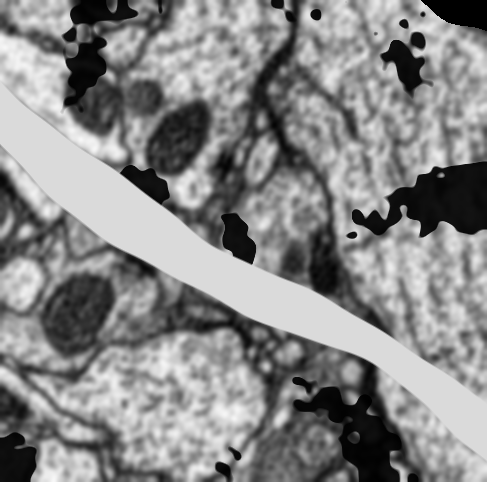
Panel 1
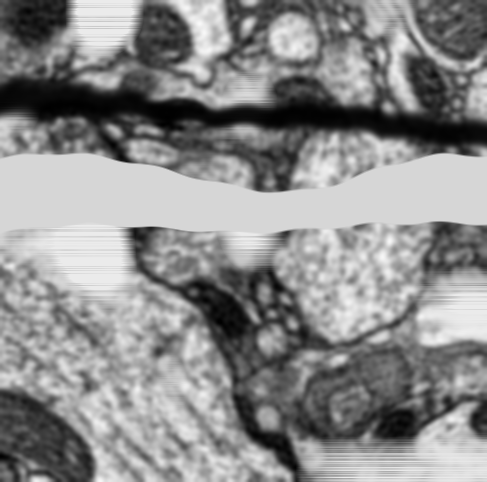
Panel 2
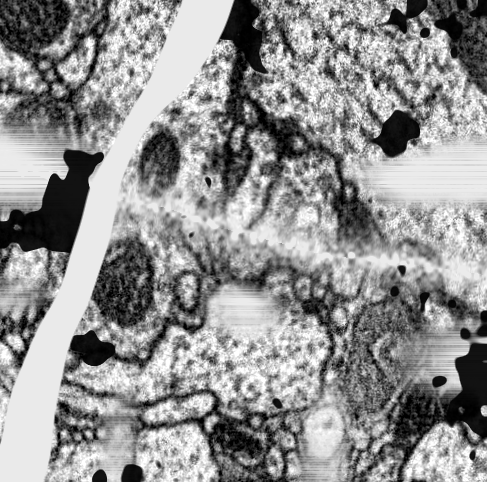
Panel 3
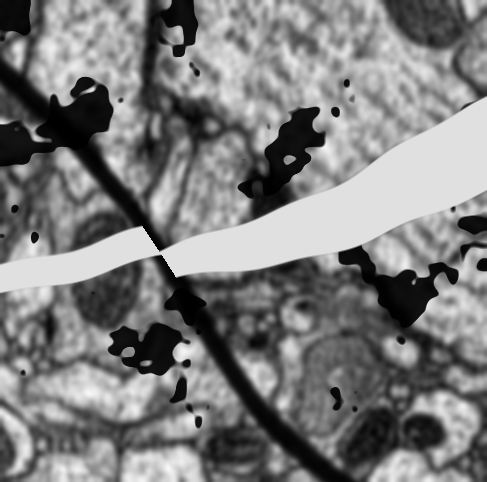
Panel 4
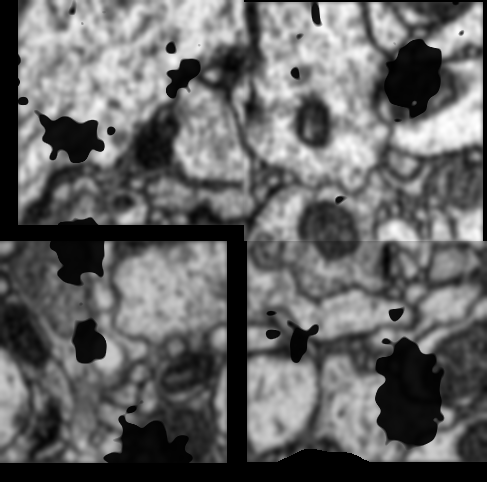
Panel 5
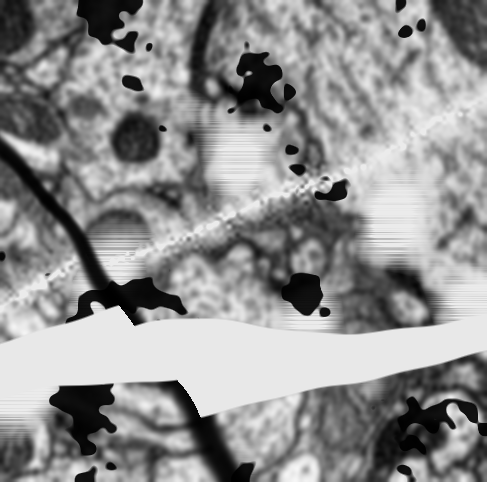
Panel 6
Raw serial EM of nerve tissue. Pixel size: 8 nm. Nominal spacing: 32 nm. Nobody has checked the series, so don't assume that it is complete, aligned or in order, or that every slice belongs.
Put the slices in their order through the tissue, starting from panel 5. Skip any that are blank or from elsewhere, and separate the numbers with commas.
5, 4, 3, 6, 2, 1

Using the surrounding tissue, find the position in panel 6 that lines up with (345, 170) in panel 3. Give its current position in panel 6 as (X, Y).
(308, 126)

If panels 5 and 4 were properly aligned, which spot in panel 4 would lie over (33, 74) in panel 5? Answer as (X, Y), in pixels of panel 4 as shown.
(392, 103)

